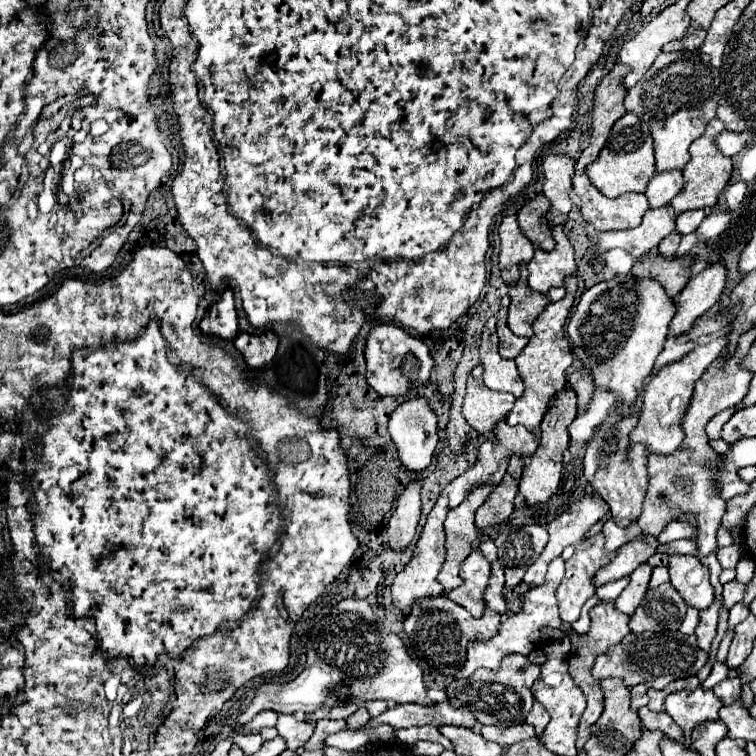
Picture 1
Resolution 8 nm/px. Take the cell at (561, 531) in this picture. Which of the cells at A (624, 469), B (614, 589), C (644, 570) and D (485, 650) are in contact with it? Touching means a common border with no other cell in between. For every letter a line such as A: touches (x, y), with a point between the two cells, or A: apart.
A: touches (603, 500)
B: apart
C: apart
D: touches (546, 572)

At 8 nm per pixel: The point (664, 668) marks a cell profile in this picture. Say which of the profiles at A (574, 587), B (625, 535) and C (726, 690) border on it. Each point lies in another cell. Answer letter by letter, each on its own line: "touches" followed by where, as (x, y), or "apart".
A: apart
B: apart
C: apart

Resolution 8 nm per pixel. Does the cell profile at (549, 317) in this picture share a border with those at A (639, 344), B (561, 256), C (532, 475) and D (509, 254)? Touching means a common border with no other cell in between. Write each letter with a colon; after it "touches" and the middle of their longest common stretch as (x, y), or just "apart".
A: touches (568, 338)
B: touches (567, 277)
C: touches (550, 404)
D: apart

